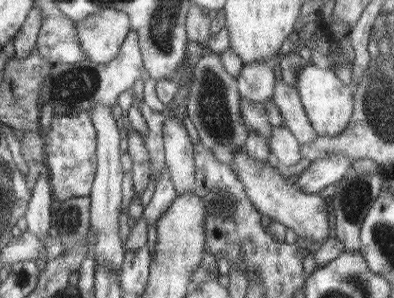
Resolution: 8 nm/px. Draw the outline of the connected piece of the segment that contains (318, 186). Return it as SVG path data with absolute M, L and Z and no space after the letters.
M334 153L330 157L322 157L314 163L310 163L310 167L304 171L304 175L300 175L298 185L300 189L308 191L308 193L318 193L330 185L336 185L338 181L342 181L348 173L348 169L352 167L354 161L350 161L348 155L344 153Z

